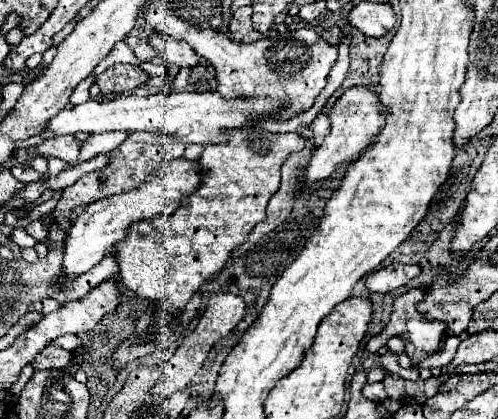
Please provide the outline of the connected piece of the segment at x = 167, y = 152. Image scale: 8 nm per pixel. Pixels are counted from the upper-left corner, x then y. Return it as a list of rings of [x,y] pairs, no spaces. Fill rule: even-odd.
[[[129,133],[129,137],[117,147],[113,149],[109,155],[111,155],[111,165],[99,169],[99,171],[93,171],[93,173],[87,173],[85,177],[81,177],[75,185],[71,187],[65,187],[63,193],[61,193],[61,199],[57,201],[55,209],[53,209],[53,215],[55,219],[67,227],[67,221],[69,221],[69,213],[77,207],[77,205],[83,205],[83,203],[93,203],[97,199],[103,199],[103,197],[109,197],[109,195],[119,195],[127,189],[132,189],[147,181],[147,177],[151,177],[151,173],[155,169],[159,169],[159,165],[163,165],[163,161],[173,161],[173,159],[179,159],[185,151],[185,143],[179,141],[177,137],[171,137],[171,135],[161,135],[161,133]]]

